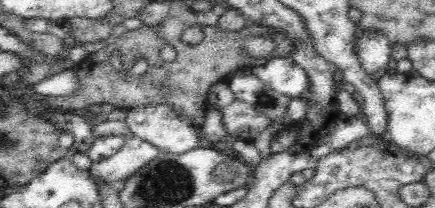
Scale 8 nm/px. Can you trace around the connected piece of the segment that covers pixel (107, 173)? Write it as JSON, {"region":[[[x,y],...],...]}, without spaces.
{"region":[[[133,137],[128,140],[123,148],[112,157],[94,163],[89,170],[90,177],[94,182],[114,182],[118,183],[118,189],[121,180],[138,168],[144,167],[148,162],[156,159],[160,152],[148,141],[143,141]]]}

